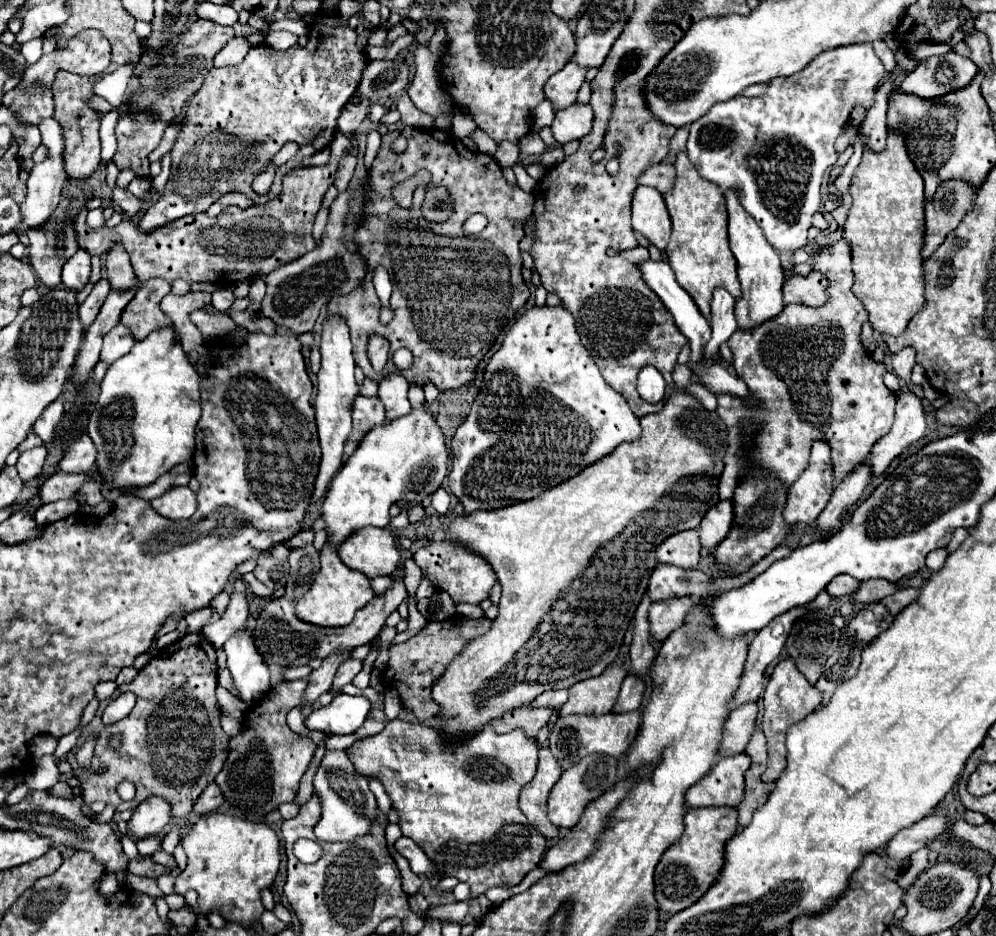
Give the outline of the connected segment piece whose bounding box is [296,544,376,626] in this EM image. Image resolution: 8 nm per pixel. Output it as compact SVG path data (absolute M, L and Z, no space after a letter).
M324 544L320 552L320 572L310 586L310 590L302 596L302 600L296 604L296 616L300 620L318 624L318 626L346 626L352 622L354 614L364 608L376 594L372 592L368 576L362 572L350 570L342 560L338 560L336 548Z

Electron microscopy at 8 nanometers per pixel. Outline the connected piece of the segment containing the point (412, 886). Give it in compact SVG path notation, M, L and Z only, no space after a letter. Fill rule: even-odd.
M392 852L392 858L394 862L396 862L396 866L398 866L400 876L402 876L402 888L404 888L404 892L408 895L418 893L420 880L418 880L418 876L408 868L408 860L404 860L404 856L400 856L400 854L396 854L396 852Z

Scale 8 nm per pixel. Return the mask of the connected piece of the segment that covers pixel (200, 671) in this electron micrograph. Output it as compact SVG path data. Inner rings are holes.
M186 634L170 648L154 656L130 684L118 686L118 694L136 694L136 706L116 724L106 726L102 722L102 714L96 714L94 720L84 726L80 736L82 742L86 742L92 732L98 732L92 770L82 770L74 758L80 744L76 744L66 756L74 778L80 782L84 802L112 804L116 812L124 812L134 810L150 796L158 796L170 802L172 818L186 818L196 798L210 782L214 782L228 756L230 738L220 726L220 708L214 696L218 686L216 672L218 664L214 646L206 640L204 634ZM116 732L122 734L124 740L120 750L112 752L108 748L108 738ZM102 766L106 770L98 772ZM124 780L136 786L136 796L130 802L124 802L116 792L116 786Z

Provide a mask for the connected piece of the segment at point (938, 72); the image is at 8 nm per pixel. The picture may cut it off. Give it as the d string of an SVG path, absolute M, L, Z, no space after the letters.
M950 50L942 56L930 56L908 72L900 84L900 90L912 92L922 98L938 98L944 92L958 90L970 84L978 68L970 58L964 58Z

